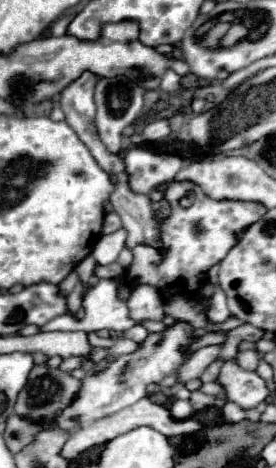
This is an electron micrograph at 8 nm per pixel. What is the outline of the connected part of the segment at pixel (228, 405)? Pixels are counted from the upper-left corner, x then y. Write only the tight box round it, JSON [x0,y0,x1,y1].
[222,400,254,422]

